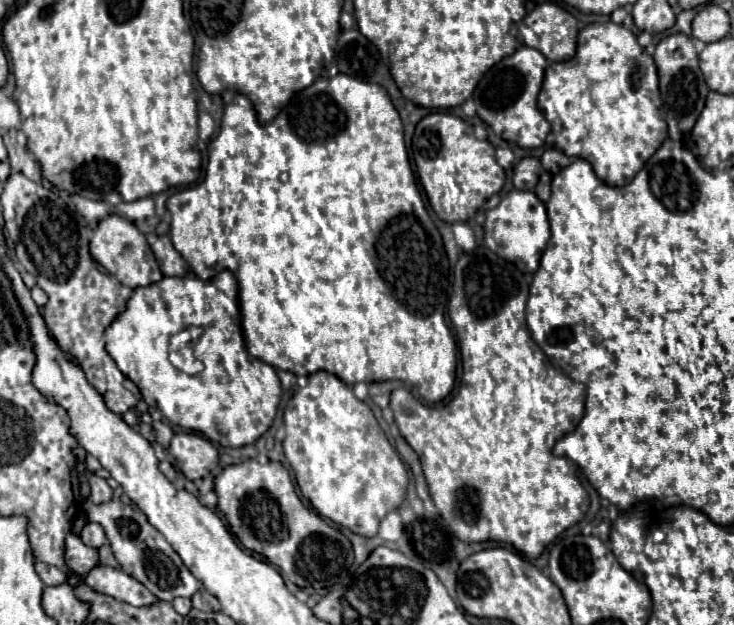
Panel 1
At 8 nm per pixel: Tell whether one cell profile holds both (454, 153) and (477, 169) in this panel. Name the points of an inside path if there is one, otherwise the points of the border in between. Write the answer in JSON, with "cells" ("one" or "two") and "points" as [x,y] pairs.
{"cells":"one","points":[[471,163]]}

